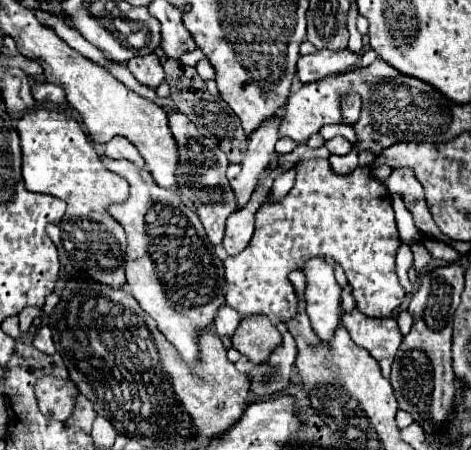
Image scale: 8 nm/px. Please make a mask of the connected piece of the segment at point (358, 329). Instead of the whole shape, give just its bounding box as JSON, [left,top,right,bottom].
[342,309,402,377]

